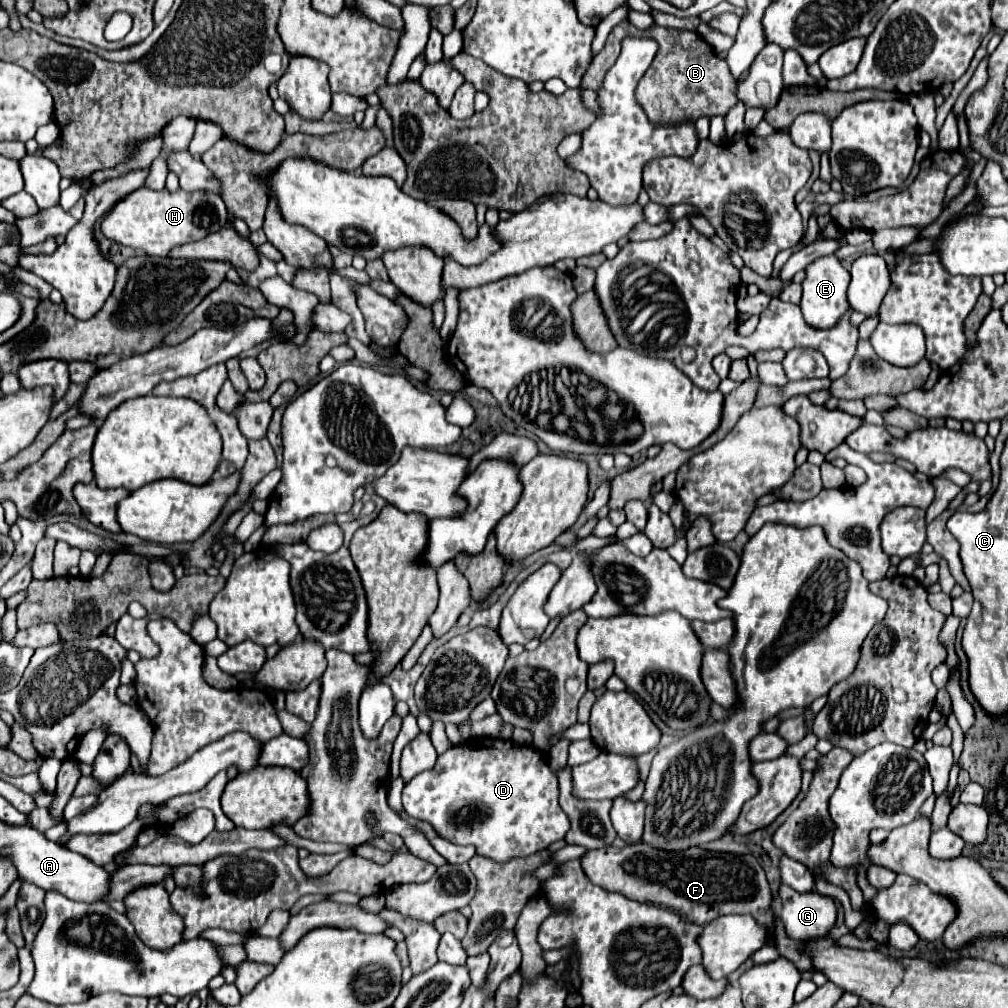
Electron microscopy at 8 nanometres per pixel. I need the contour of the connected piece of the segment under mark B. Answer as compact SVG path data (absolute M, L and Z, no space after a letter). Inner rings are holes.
M628 21L616 25L610 31L604 49L592 59L590 67L586 69L580 87L588 87L592 91L598 91L602 87L604 75L616 63L616 57L620 55L622 39L626 37L650 37L658 43L658 53L634 91L638 105L644 109L644 113L648 115L654 127L694 123L698 117L704 117L704 115L706 117L726 115L738 103L738 97L736 97L738 83L732 77L728 63L724 59L718 59L714 49L698 33L664 29L658 25L654 25L650 31L638 31Z

